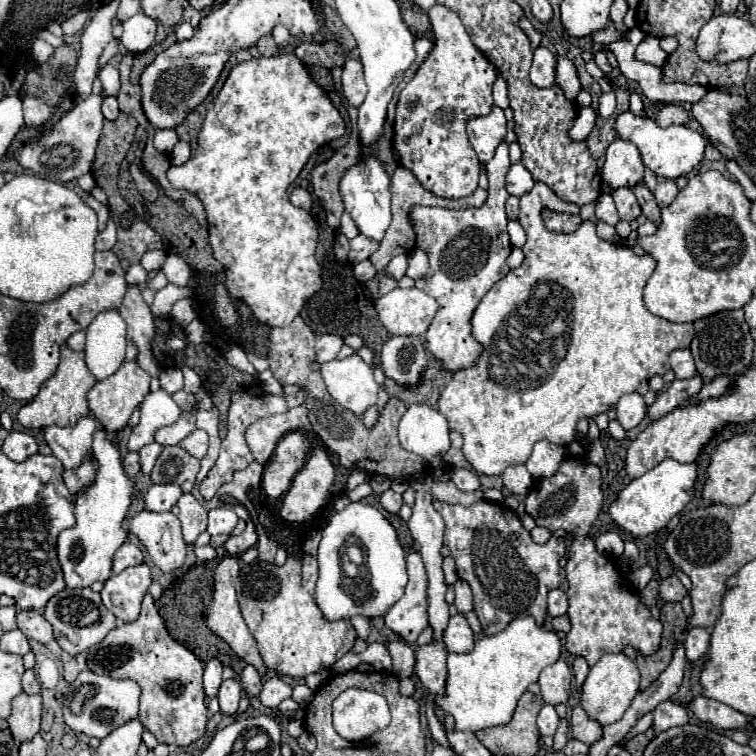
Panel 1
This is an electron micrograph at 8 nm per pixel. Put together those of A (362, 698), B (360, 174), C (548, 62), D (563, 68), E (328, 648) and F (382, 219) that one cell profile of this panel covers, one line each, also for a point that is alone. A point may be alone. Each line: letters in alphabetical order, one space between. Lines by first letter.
A
B F
C
D
E

